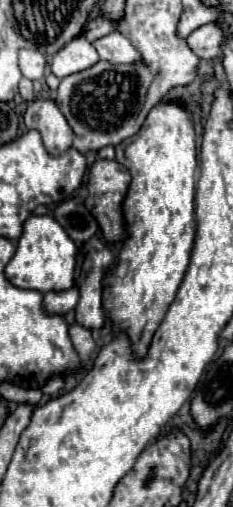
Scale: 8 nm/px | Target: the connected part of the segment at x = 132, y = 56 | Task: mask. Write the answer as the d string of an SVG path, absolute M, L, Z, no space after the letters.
M111 32L111 34L95 40L93 46L103 60L109 60L109 62L115 62L115 64L119 64L119 62L139 62L141 60L139 52L119 32Z

